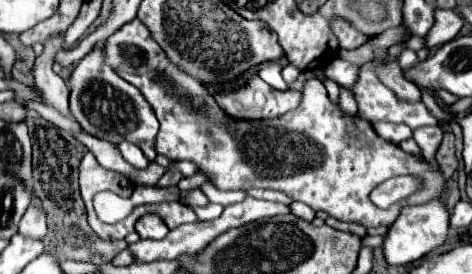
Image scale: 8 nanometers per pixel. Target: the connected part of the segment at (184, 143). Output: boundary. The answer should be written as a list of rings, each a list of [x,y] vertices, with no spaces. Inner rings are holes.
[[[139,19],[129,21],[107,39],[107,61],[125,81],[135,85],[153,107],[161,123],[161,129],[157,133],[157,153],[165,155],[169,161],[187,159],[195,163],[199,171],[205,173],[209,181],[221,191],[253,189],[253,187],[281,191],[289,195],[293,201],[303,202],[316,212],[327,211],[331,217],[339,221],[359,223],[365,229],[381,227],[381,225],[387,227],[399,217],[403,207],[423,205],[433,199],[441,199],[447,191],[447,183],[445,183],[441,167],[433,169],[433,165],[427,163],[425,159],[415,159],[413,155],[405,155],[397,145],[381,139],[371,127],[371,123],[361,121],[361,117],[343,115],[339,107],[329,101],[327,89],[319,79],[305,81],[301,91],[303,99],[297,109],[277,119],[247,121],[247,119],[235,119],[227,115],[201,81],[187,75],[177,65],[173,65],[169,57],[165,55],[165,51],[161,51],[161,47],[153,41],[149,29],[141,25]],[[397,175],[421,175],[421,179],[427,185],[425,189],[421,189],[421,193],[415,193],[389,209],[377,209],[369,199],[371,189]]]

